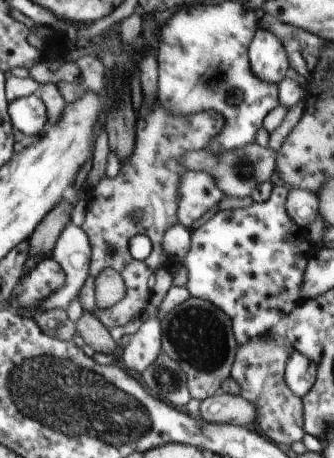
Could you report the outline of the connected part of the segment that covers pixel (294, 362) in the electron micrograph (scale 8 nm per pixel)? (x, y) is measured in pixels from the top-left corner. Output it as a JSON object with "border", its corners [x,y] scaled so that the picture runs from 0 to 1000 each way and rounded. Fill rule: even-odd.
{"border":[[[883,764],[859,784],[850,823],[859,843],[904,867],[943,838],[949,810],[943,790]]]}

